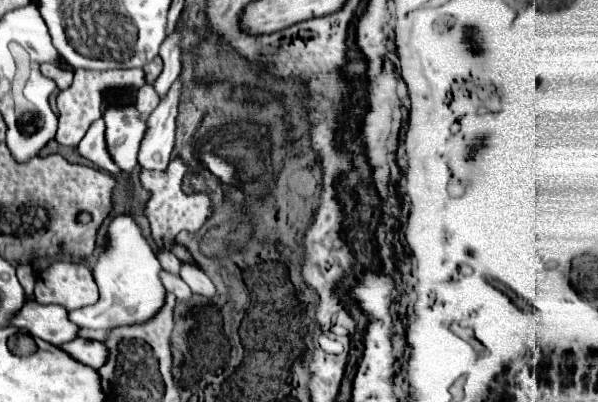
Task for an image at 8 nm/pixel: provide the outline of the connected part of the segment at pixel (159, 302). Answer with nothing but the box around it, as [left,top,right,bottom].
[69,216,165,328]

